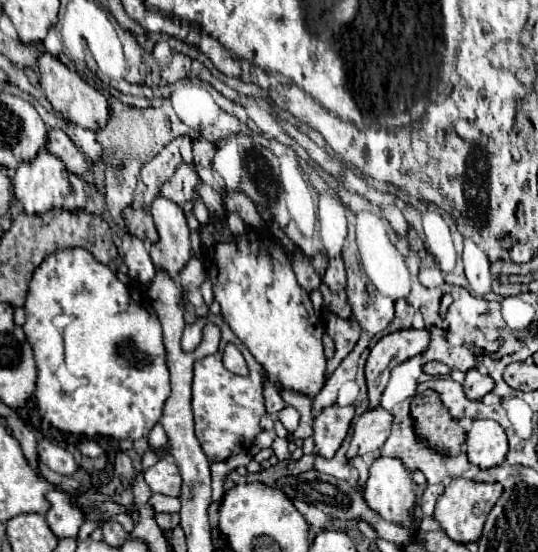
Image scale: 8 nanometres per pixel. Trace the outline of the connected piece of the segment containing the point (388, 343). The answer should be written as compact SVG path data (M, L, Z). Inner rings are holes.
M403 329L377 341L365 363L365 378L369 389L369 409L379 407L379 399L389 381L393 367L425 353L429 347L427 329Z

